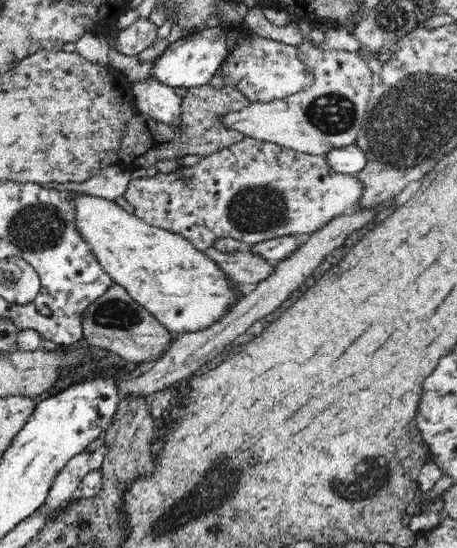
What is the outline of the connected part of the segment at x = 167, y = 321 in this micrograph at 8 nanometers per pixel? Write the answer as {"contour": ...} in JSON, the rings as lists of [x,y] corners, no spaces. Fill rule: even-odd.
{"contour":[[[79,193],[72,203],[76,207],[76,225],[80,235],[90,245],[102,269],[110,275],[115,284],[122,286],[138,305],[148,310],[160,325],[173,335],[210,328],[222,320],[241,300],[241,292],[235,288],[239,284],[235,284],[216,265],[216,261],[208,257],[204,251],[196,249],[183,236],[150,226],[135,214],[128,213],[117,203],[106,198]]]}

